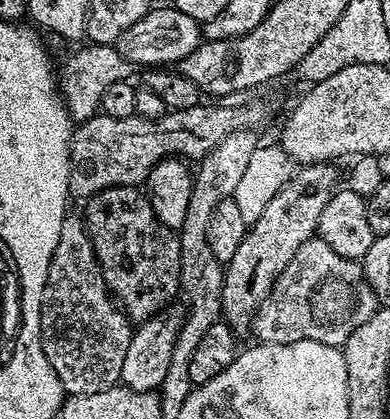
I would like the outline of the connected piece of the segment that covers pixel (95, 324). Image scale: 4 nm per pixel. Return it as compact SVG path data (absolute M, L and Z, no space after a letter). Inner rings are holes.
M68 214L61 226L61 238L57 238L57 250L53 250L53 262L49 262L49 278L41 306L43 353L45 358L49 358L49 366L53 366L64 393L67 396L80 396L116 387L120 383L121 365L125 362L125 350L129 350L132 331L132 321L127 319L127 315L107 291L107 283L103 281L87 225L78 215Z

